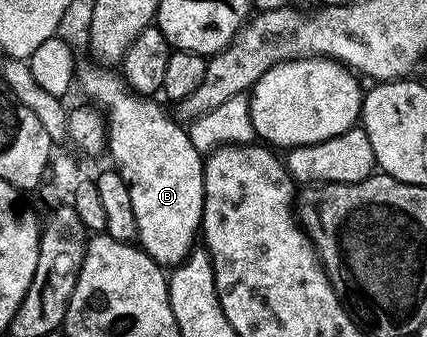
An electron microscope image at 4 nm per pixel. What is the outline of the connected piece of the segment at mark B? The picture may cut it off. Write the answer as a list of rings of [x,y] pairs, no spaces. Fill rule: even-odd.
[[[90,64],[91,66],[87,66],[78,71],[77,74],[77,82],[78,85],[83,85],[83,90],[88,94],[90,101],[94,103],[96,107],[100,111],[105,112],[105,121],[107,123],[107,145],[106,149],[111,150],[111,158],[113,161],[114,169],[120,171],[123,175],[124,181],[127,182],[127,187],[129,188],[129,196],[131,197],[131,203],[133,204],[133,212],[135,213],[135,219],[137,220],[137,228],[139,229],[139,233],[137,235],[138,245],[142,248],[143,251],[149,257],[151,257],[155,262],[159,263],[160,267],[167,268],[172,264],[179,264],[184,261],[192,253],[193,247],[197,242],[197,235],[201,230],[201,223],[203,221],[203,164],[204,159],[201,157],[201,153],[197,148],[193,146],[190,142],[190,136],[188,131],[184,129],[182,126],[179,127],[180,123],[176,121],[174,117],[167,118],[167,114],[162,110],[161,107],[155,103],[156,99],[151,96],[144,96],[141,94],[136,94],[134,90],[131,89],[130,86],[127,85],[126,82],[123,81],[122,77],[118,73],[112,72],[110,69],[104,68],[99,64]]]

